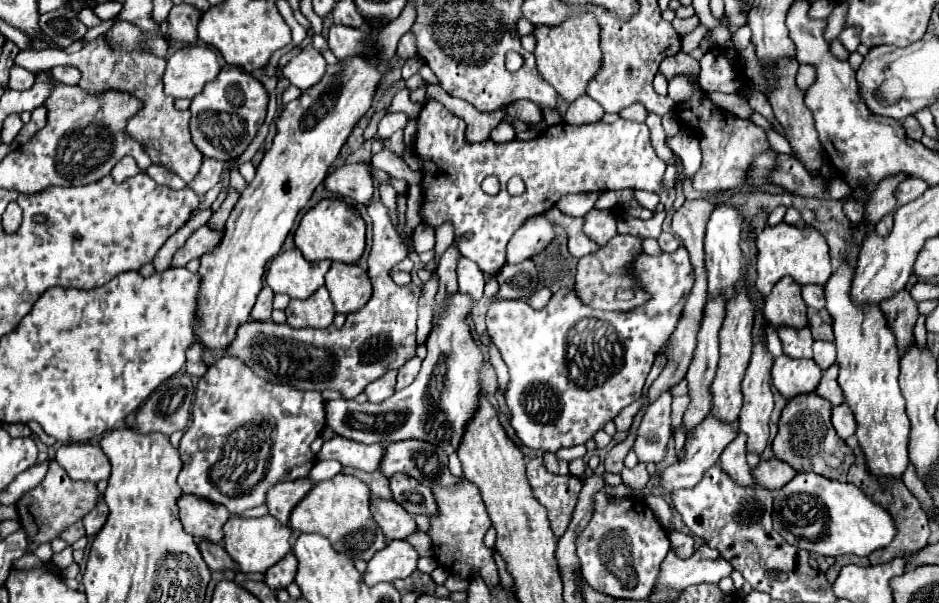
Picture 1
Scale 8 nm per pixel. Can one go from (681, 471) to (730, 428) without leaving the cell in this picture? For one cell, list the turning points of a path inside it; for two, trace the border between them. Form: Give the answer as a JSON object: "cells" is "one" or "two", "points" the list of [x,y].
{"cells":"one","points":[[702,455],[704,435]]}

